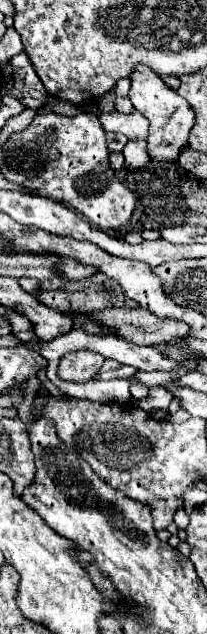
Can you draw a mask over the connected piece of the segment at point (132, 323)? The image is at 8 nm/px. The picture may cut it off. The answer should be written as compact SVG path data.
M105 309L93 313L97 319L113 321L121 329L121 339L135 345L157 345L179 337L189 337L189 325L173 317L157 317L147 309Z

